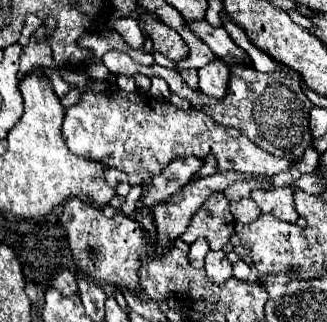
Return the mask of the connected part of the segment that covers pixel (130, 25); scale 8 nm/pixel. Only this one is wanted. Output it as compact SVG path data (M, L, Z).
M131 17L121 18L116 20L114 25L115 30L126 30L121 32L126 44L135 49L143 49L144 37L140 28L138 27L137 20Z

